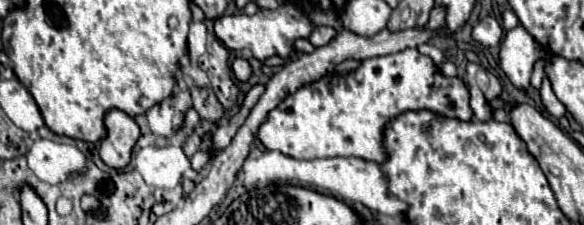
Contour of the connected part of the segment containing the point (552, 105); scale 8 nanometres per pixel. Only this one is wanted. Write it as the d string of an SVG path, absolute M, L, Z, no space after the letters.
M546 77L542 79L540 97L542 97L542 105L546 107L546 111L548 111L550 115L554 115L556 119L562 117L562 115L566 115L566 107L564 107L564 105L560 103L560 99L554 95L554 91L552 91L552 87L550 87L550 81L548 81Z

